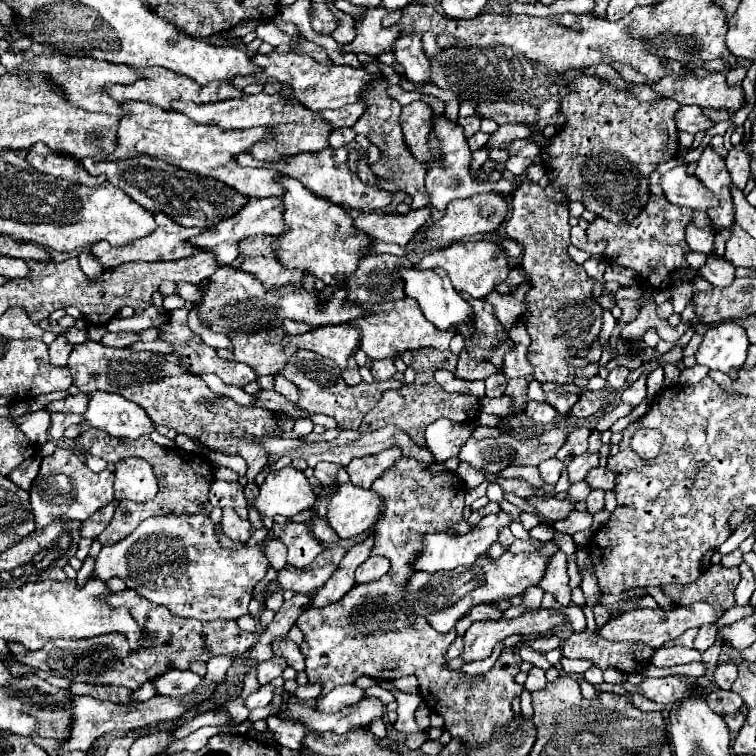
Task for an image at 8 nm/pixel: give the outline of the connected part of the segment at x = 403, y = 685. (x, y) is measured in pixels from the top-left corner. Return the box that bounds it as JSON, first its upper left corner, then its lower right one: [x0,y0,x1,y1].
[394,676,419,693]

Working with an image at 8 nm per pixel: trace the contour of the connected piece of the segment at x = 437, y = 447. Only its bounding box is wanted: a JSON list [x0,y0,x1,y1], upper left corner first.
[426,420,472,464]

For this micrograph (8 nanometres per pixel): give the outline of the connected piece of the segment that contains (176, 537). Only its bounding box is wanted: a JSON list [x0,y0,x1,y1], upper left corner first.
[94,514,270,620]

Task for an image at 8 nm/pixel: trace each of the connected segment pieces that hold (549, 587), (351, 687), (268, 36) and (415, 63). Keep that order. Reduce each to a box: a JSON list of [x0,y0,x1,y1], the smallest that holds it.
[[540,552,570,606],[316,684,366,712],[256,22,290,48],[392,36,430,86]]

